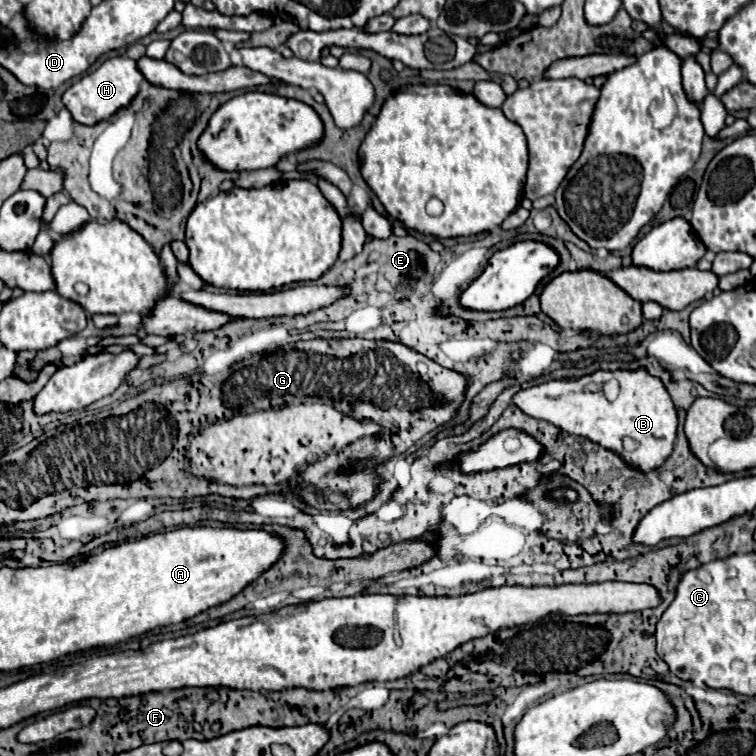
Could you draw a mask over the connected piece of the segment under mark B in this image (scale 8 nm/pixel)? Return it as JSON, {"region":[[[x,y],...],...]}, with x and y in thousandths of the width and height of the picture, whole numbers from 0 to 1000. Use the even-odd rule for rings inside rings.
{"region":[[[852,485],[836,491],[786,491],[767,501],[730,501],[698,515],[688,515],[677,525],[677,533],[701,552],[720,554],[743,570],[775,578],[820,599],[828,612],[849,623],[873,618],[873,612],[878,612],[878,607],[889,599],[894,581],[897,552],[889,528],[876,504],[860,496]],[[807,501],[817,501],[820,507],[820,520],[812,530],[804,530],[796,517],[783,517],[783,509],[796,509]]]}

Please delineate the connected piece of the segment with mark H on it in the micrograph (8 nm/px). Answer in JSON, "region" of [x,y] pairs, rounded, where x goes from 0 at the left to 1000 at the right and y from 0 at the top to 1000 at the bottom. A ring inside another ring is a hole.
{"region":[[[167,73],[148,75],[148,78],[140,78],[127,94],[114,97],[98,112],[93,112],[82,126],[82,136],[87,139],[87,144],[93,147],[98,160],[122,168],[122,165],[148,155],[156,144],[167,142],[175,134],[175,128],[183,123],[188,107],[190,107],[190,102],[180,91],[180,83],[172,75],[167,75]]]}

